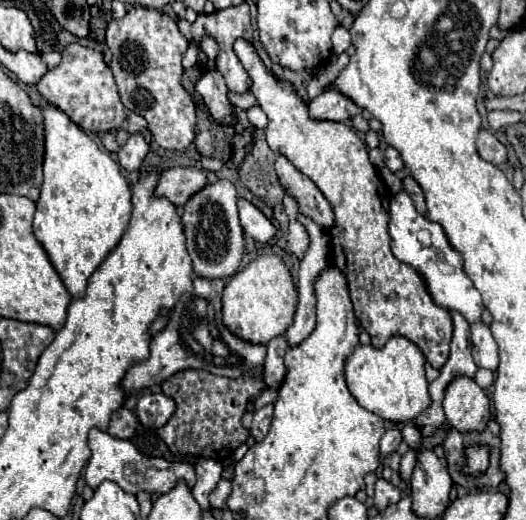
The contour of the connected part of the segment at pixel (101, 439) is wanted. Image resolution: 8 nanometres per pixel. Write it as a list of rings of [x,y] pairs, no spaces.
[[[98,428],[90,430],[88,446],[92,450],[92,456],[88,460],[84,480],[92,490],[96,490],[100,486],[100,482],[112,480],[124,492],[130,492],[130,494],[136,494],[140,490],[166,494],[168,490],[172,490],[176,486],[178,480],[186,480],[188,486],[194,486],[194,482],[196,482],[196,472],[194,472],[192,464],[188,464],[188,462],[168,462],[164,458],[148,458],[142,452],[138,452],[136,446],[130,440],[118,440],[118,438],[110,436],[108,432],[102,432]]]

